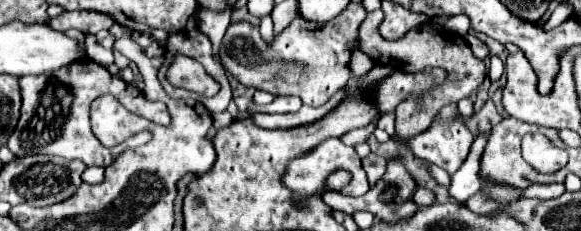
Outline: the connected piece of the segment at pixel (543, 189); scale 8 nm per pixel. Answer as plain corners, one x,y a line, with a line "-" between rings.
535,184
535,186
529,186
527,190
523,190
521,194
525,198
547,198
547,196
561,196
565,192
565,186
563,184

